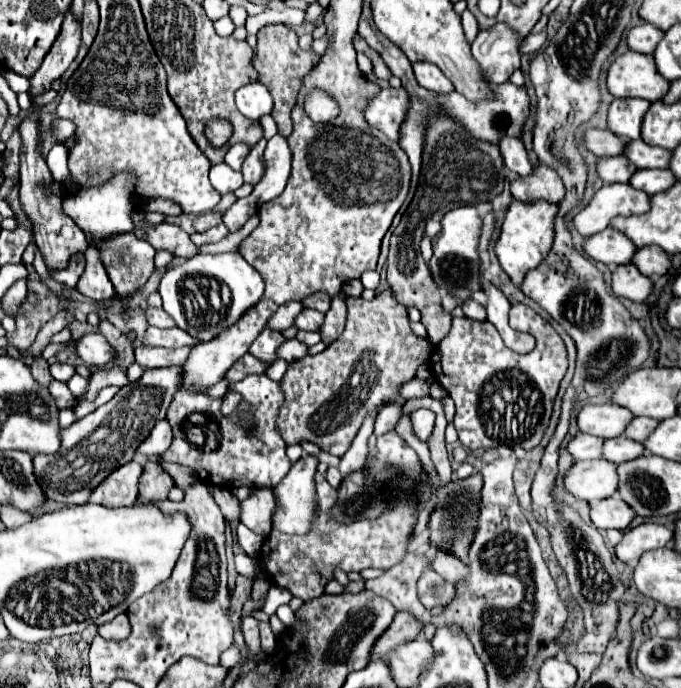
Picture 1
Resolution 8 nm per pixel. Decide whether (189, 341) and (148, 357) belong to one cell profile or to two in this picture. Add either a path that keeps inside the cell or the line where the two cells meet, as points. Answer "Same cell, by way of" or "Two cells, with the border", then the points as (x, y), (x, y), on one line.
Two cells, with the border (143, 346), (163, 347), (172, 349), (182, 347), (191, 348)

